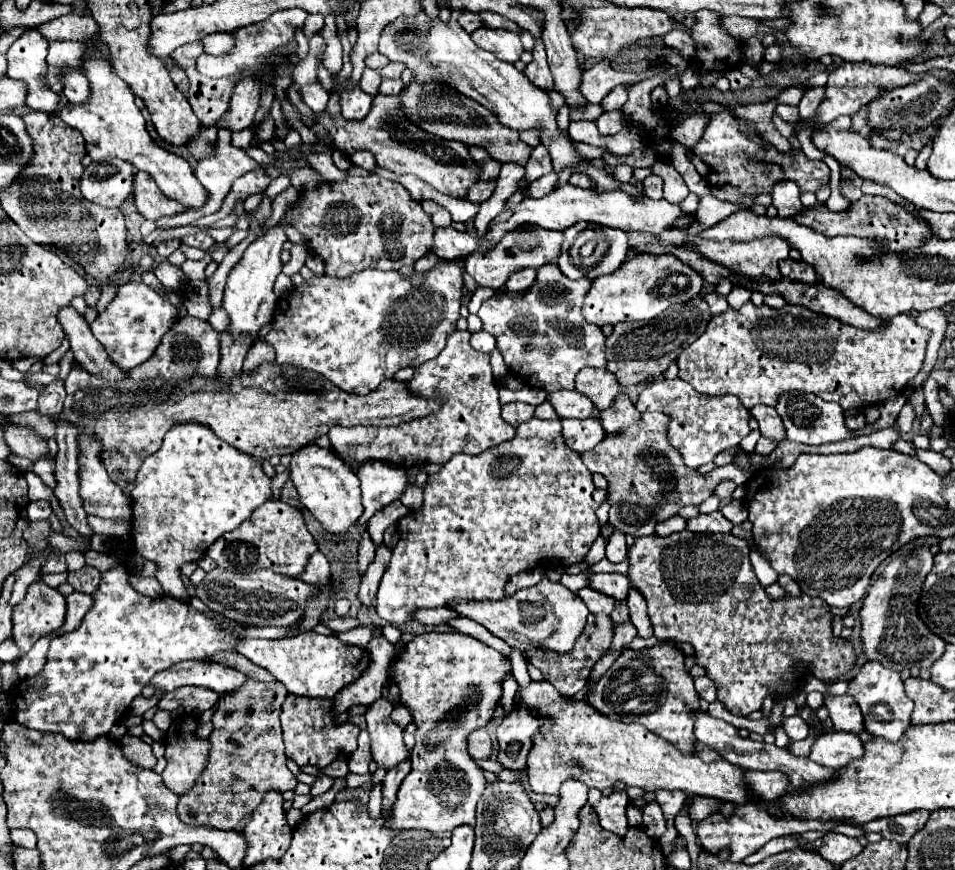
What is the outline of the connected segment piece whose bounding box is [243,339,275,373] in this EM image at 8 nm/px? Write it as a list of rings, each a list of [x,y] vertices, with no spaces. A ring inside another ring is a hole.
[[[259,339],[257,343],[253,343],[251,351],[245,357],[243,363],[243,371],[245,373],[253,373],[261,363],[273,363],[275,361],[275,351],[271,345],[267,345],[263,339]]]

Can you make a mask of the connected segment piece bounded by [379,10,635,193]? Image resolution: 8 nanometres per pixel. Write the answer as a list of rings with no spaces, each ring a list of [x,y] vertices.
[[[453,11],[451,13],[451,21],[443,23],[443,21],[429,21],[425,19],[425,15],[421,13],[419,21],[411,21],[405,17],[395,19],[393,23],[389,23],[383,31],[381,31],[381,39],[379,39],[379,51],[383,55],[389,57],[389,61],[399,61],[405,63],[407,69],[413,71],[413,77],[419,79],[421,83],[429,83],[429,81],[439,81],[439,83],[447,83],[453,85],[457,91],[461,91],[463,95],[475,99],[477,103],[481,103],[483,107],[487,107],[489,111],[493,111],[501,123],[509,125],[515,131],[521,129],[531,129],[541,125],[543,127],[543,135],[541,141],[549,147],[551,159],[553,159],[553,169],[557,173],[561,173],[565,167],[573,167],[575,173],[585,173],[595,181],[595,189],[597,191],[611,191],[611,189],[623,189],[627,193],[635,193],[635,187],[629,183],[617,183],[613,179],[613,173],[605,171],[605,169],[597,169],[587,165],[571,147],[569,137],[559,135],[557,133],[557,125],[555,125],[555,111],[549,105],[549,95],[535,87],[521,71],[517,71],[511,63],[499,61],[493,53],[489,51],[481,51],[471,35],[459,27],[458,18],[464,11]]]

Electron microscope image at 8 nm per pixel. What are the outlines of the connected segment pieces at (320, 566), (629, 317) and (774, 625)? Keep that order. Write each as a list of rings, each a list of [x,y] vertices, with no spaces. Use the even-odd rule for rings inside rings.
[[[315,551],[309,557],[307,569],[301,573],[301,579],[305,583],[311,583],[311,585],[329,585],[331,583],[331,565],[329,565],[329,559],[321,551]]]
[[[641,253],[631,261],[625,261],[621,269],[611,275],[593,279],[593,285],[583,303],[583,315],[587,323],[617,325],[621,321],[649,321],[675,303],[685,303],[701,293],[703,279],[689,265],[683,265],[673,253],[649,255]]]
[[[679,531],[667,537],[647,535],[635,539],[629,549],[629,573],[633,575],[633,587],[645,597],[649,607],[649,617],[655,629],[655,637],[685,641],[693,645],[697,665],[705,669],[705,675],[717,687],[717,699],[733,715],[747,717],[761,709],[765,695],[781,695],[783,691],[799,685],[801,675],[793,671],[797,661],[811,665],[811,673],[825,683],[833,683],[841,673],[849,671],[855,663],[855,653],[851,645],[833,637],[831,615],[821,599],[809,595],[787,597],[783,601],[773,601],[767,597],[759,579],[755,577],[753,565],[749,561],[751,545],[733,533],[691,533]]]

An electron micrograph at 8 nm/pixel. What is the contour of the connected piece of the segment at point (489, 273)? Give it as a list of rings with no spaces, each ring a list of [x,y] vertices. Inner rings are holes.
[[[533,225],[517,227],[517,231],[509,231],[509,235],[505,235],[505,239],[501,239],[501,243],[497,243],[497,247],[491,253],[467,255],[465,267],[467,267],[467,273],[477,281],[479,287],[501,289],[505,285],[505,281],[509,279],[509,275],[519,269],[525,269],[525,267],[537,269],[545,263],[555,263],[559,251],[561,251],[561,239],[563,239],[561,231],[545,231],[545,229],[533,227]]]

